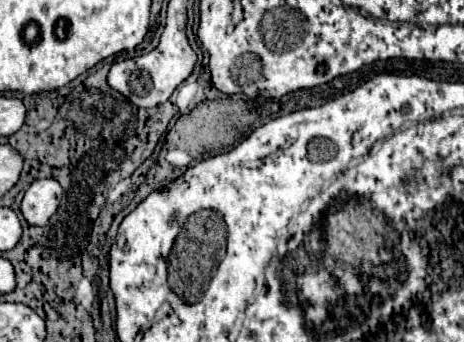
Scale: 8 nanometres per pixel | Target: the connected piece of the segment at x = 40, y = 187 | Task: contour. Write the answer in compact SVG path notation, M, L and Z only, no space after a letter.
M53 178L35 180L21 202L21 214L23 218L33 226L45 226L49 222L49 216L53 216L59 208L63 196L63 188Z

